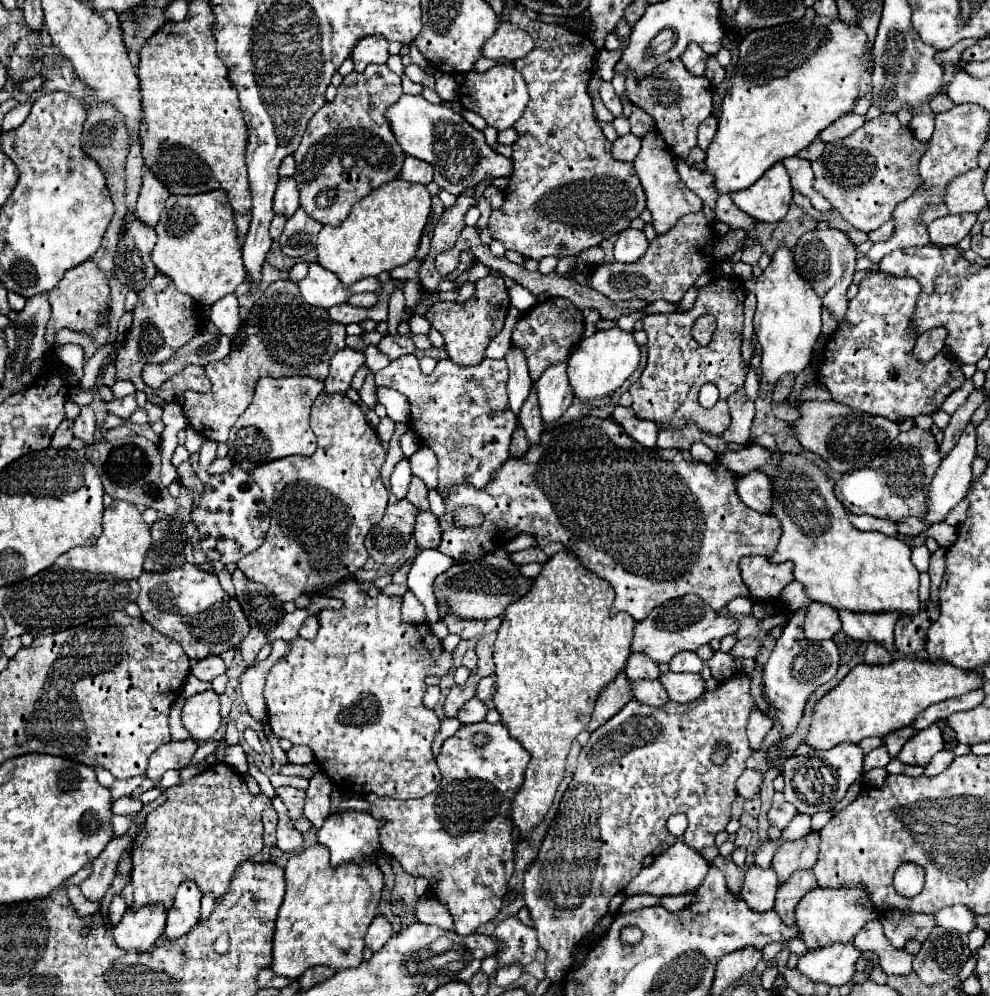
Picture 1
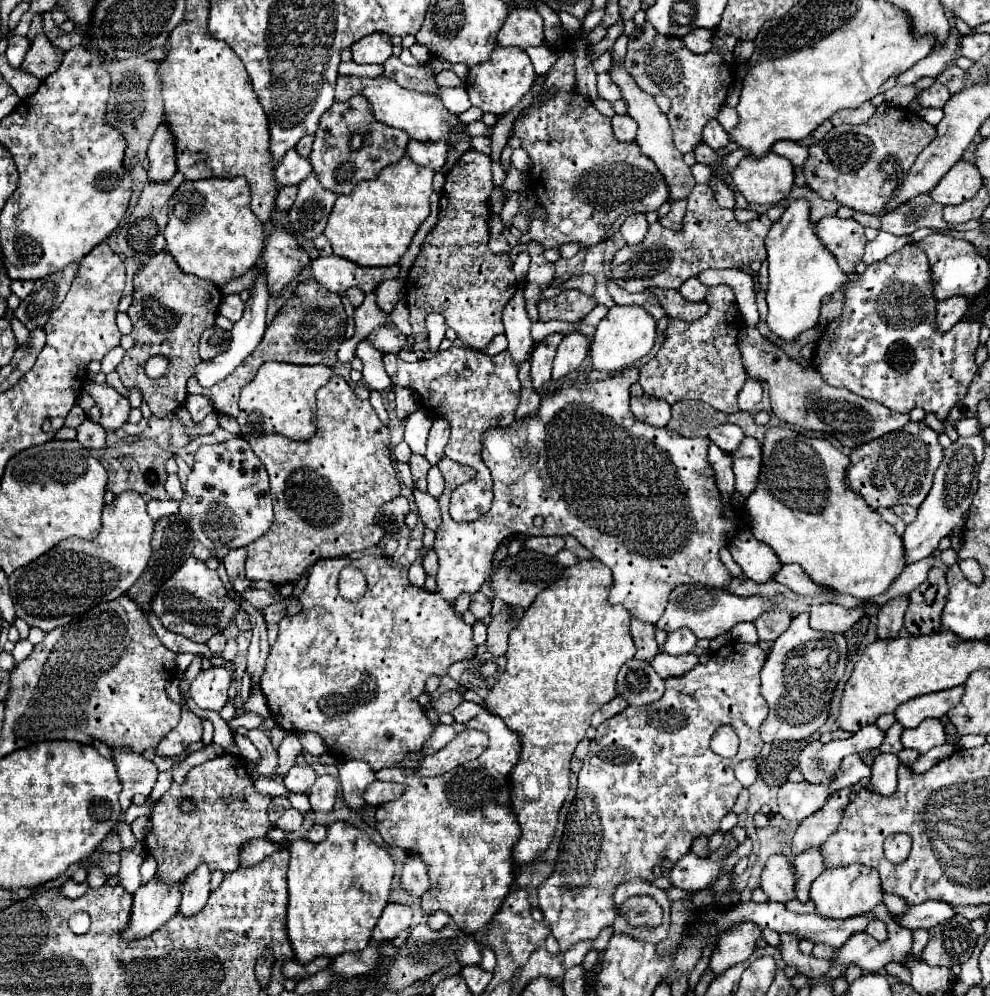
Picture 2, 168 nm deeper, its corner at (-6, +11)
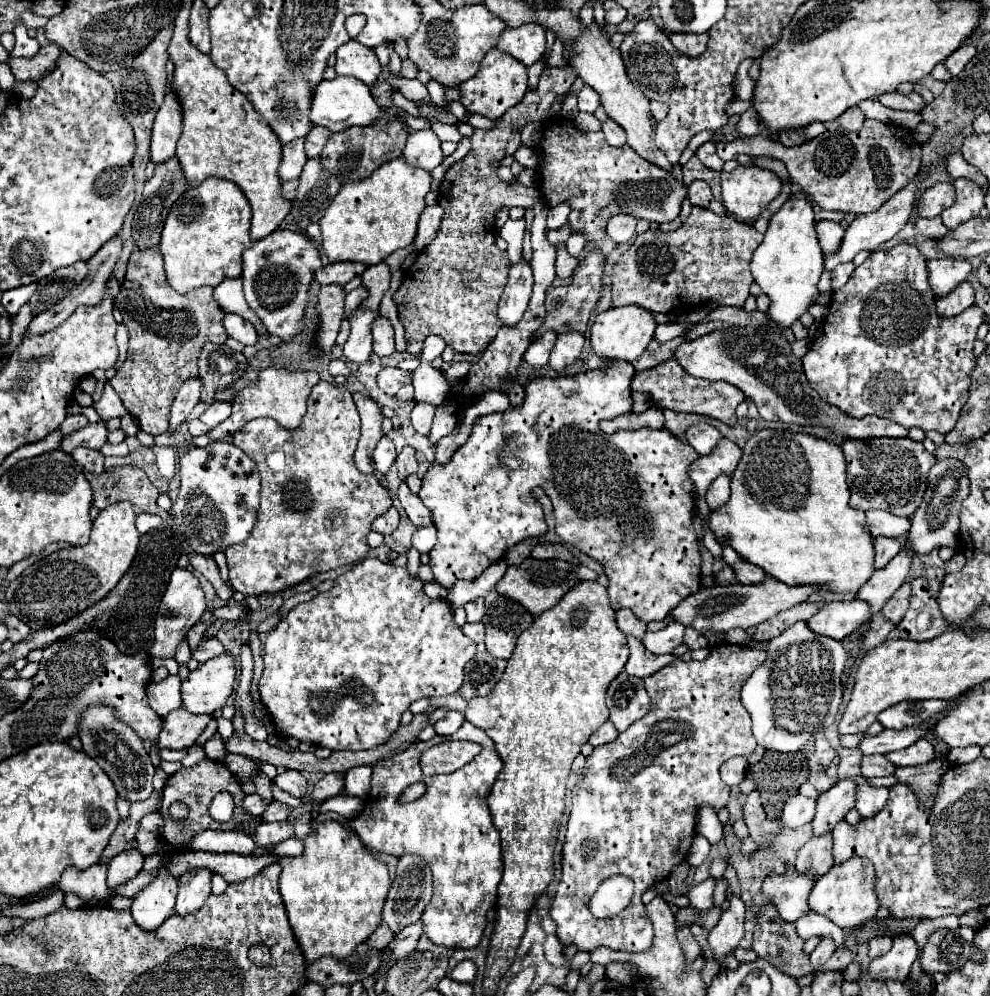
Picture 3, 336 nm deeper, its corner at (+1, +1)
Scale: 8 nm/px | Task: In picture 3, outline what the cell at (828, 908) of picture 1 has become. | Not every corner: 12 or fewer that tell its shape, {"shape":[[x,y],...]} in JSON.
{"shape":[[853,857],[815,881],[809,907],[841,929],[875,919],[875,869]]}

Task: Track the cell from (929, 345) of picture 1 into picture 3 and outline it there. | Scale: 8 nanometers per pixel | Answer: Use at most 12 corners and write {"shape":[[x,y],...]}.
{"shape":[[969,281],[937,299],[939,317],[955,317],[973,305]]}

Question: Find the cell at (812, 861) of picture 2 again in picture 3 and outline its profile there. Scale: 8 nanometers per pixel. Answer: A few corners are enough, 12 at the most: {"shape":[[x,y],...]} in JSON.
{"shape":[[833,835],[813,837],[797,855],[797,871],[825,875],[833,863]]}

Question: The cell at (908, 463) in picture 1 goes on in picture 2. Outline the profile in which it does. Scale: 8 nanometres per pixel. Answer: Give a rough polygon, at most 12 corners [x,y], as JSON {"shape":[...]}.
{"shape":[[924,421],[852,449],[872,509],[920,507],[944,449]]}

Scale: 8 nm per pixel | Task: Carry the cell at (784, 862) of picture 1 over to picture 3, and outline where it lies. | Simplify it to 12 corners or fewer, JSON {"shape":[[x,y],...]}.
{"shape":[[837,781],[817,799],[811,823],[825,835],[855,807],[857,783]]}

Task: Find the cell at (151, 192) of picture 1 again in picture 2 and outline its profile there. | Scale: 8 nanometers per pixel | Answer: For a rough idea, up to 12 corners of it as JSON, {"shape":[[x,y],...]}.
{"shape":[[160,123],[148,145],[148,179],[176,175],[174,143]]}

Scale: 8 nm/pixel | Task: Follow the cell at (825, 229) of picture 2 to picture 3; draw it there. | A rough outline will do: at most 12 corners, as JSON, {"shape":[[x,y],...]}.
{"shape":[[817,221],[823,253],[835,251],[843,227],[835,221]]}

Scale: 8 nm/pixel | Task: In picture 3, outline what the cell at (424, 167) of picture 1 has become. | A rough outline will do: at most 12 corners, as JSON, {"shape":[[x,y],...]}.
{"shape":[[431,129],[413,131],[403,157],[433,171],[443,161],[441,141]]}

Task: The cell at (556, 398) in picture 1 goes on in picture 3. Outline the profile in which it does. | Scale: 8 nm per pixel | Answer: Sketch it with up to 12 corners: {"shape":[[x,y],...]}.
{"shape":[[577,331],[557,337],[549,365],[555,371],[575,363],[585,337]]}

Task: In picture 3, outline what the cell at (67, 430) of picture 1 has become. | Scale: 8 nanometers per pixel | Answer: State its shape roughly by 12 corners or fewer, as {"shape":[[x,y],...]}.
{"shape":[[83,413],[71,415],[61,423],[61,433],[69,435],[87,425]]}

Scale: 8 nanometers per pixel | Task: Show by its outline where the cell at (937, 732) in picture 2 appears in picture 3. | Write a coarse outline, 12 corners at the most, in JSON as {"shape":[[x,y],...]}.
{"shape":[[927,739],[885,755],[895,767],[921,765],[935,757]]}

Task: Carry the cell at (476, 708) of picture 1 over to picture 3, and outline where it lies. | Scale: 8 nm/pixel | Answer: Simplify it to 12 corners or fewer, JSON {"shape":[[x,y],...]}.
{"shape":[[449,711],[433,725],[437,735],[453,735],[465,717]]}

